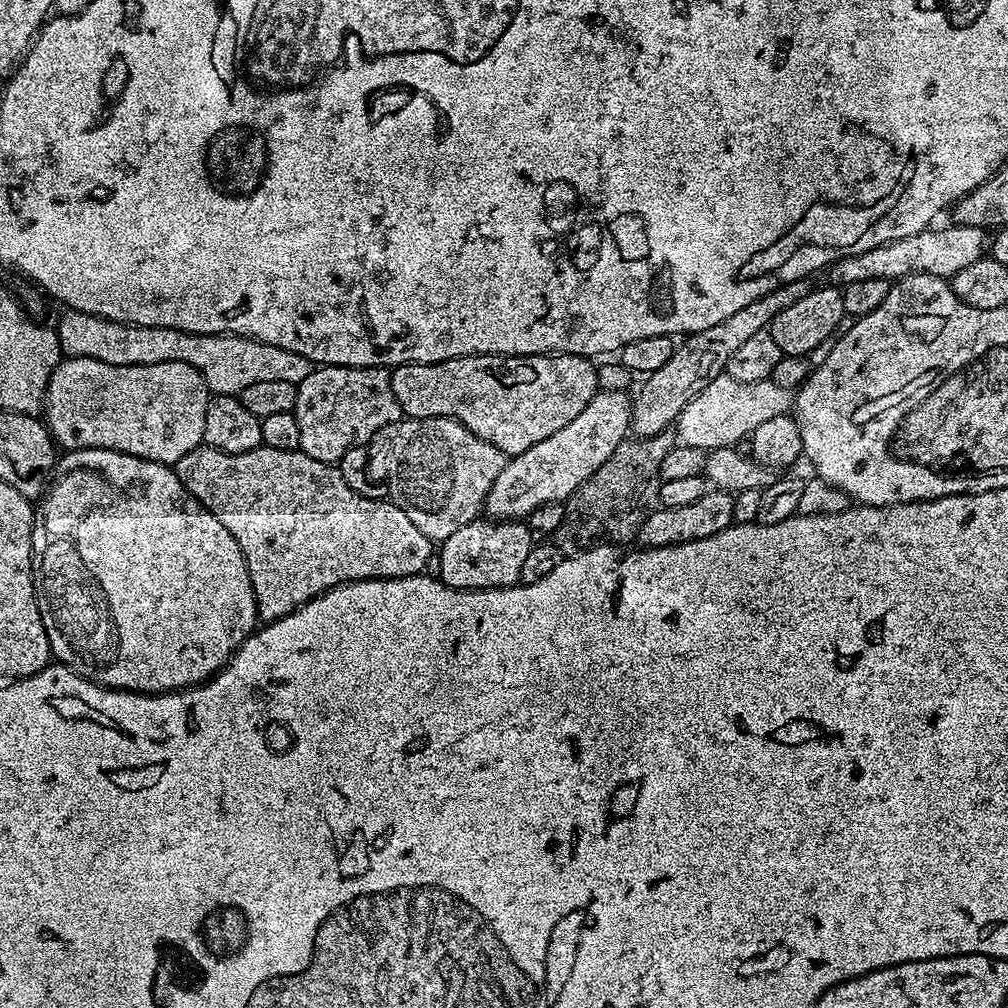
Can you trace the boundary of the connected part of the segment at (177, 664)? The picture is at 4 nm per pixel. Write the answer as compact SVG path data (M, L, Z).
M78 448L63 453L68 460L76 460L76 464L96 464L96 468L104 468L116 484L144 484L144 492L136 496L136 500L128 500L128 504L120 504L120 508L112 508L112 512L100 512L100 516L92 516L84 528L74 528L80 536L80 564L72 564L68 572L72 576L64 576L64 580L56 580L52 588L36 588L36 601L38 610L42 614L42 626L46 626L46 638L52 647L53 657L59 663L72 668L82 678L86 678L95 684L101 684L104 688L118 688L121 692L178 692L212 679L228 659L236 653L240 643L251 636L258 627L258 613L256 599L250 582L250 574L246 566L246 558L234 542L230 530L210 514L202 505L194 499L182 486L182 482L176 477L175 471L167 464L150 462L130 454L122 454L105 448Z

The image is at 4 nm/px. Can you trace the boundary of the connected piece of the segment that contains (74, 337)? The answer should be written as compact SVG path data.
M68 310L63 314L65 316L60 321L55 321L54 327L58 334L61 353L65 357L94 358L98 362L110 362L114 366L150 366L158 362L186 362L186 366L194 366L198 370L198 374L202 374L209 393L217 396L236 396L254 382L270 382L273 378L278 378L278 382L290 382L298 385L311 374L314 367L311 360L302 358L302 354L294 354L292 350L282 350L278 346L270 346L266 342L252 340L249 336L190 334L189 332L179 332L173 328L123 324L85 312Z

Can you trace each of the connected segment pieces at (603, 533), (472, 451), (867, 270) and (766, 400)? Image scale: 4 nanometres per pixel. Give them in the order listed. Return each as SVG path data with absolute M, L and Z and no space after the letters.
M660 432L657 436L625 438L612 457L575 488L564 504L562 526L554 534L554 543L565 557L600 544L628 546L639 537L642 522L660 507L660 467L674 446L670 437L668 432Z
M431 416L421 420L401 419L395 425L396 437L392 440L392 461L388 464L388 480L386 492L393 504L396 504L433 542L442 542L454 534L454 530L462 530L470 521L477 519L485 511L490 494L490 486L494 486L494 478L502 474L506 457L490 442L478 438L462 422L451 420L445 416Z
M949 223L948 228L936 227L926 227L918 234L910 234L910 238L898 238L894 242L883 244L874 250L866 250L862 254L843 256L827 269L826 275L836 286L843 286L850 282L866 282L866 278L882 278L895 282L904 276L919 272L950 278L958 274L958 270L970 266L970 262L978 262L985 255L985 229L953 223Z
M721 374L710 381L682 410L674 428L680 431L679 443L711 450L731 448L743 436L751 436L762 422L775 416L786 416L793 411L793 390L782 390L774 381L734 382L727 374Z

